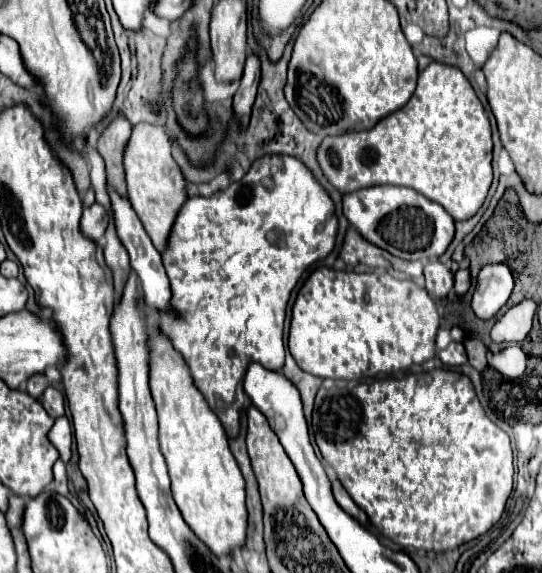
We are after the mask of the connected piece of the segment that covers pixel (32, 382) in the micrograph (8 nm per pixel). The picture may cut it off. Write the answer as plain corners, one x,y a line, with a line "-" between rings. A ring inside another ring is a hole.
36,373
36,375
32,375
28,381
26,381
26,385
24,385
24,389
32,395
32,397
36,397
36,399
40,399
40,393
48,387
50,383
48,383
48,379
46,379
46,375
42,375
42,373

